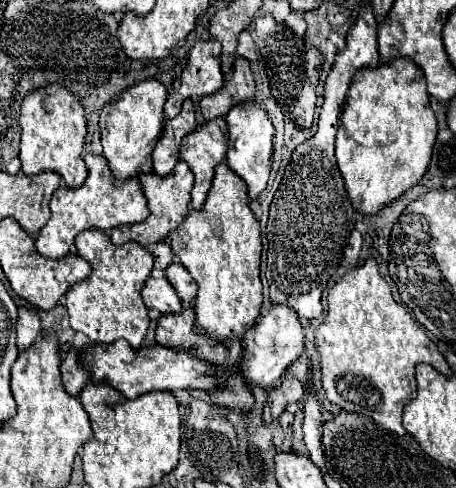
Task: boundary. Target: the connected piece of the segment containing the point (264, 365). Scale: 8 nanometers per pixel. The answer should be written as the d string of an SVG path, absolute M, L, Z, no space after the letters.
M272 305L270 311L256 321L256 325L242 339L242 363L240 373L248 383L270 387L280 381L282 373L302 355L304 351L304 329L294 309L288 305Z

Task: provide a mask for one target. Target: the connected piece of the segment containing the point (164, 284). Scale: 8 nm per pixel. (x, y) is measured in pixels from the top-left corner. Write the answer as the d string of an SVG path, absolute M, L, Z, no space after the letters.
M150 277L142 289L142 299L148 309L156 309L162 315L182 311L182 301L166 277Z

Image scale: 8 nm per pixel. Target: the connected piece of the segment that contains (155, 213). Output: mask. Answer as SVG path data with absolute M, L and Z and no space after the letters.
M180 161L168 177L156 177L156 173L146 173L146 175L138 175L138 181L140 181L142 191L148 199L150 217L142 223L136 223L136 225L124 225L124 227L120 225L120 227L112 229L110 239L112 239L114 245L124 245L126 241L136 241L142 247L152 245L152 243L160 243L168 237L170 231L174 231L184 221L184 217L190 211L190 191L192 191L194 175L184 161Z

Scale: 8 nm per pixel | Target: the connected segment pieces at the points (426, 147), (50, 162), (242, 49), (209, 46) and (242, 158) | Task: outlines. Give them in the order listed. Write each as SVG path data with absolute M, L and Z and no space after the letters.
M396 59L376 69L362 69L356 73L348 89L346 105L336 133L336 165L344 179L350 203L362 215L376 215L380 209L402 197L404 191L414 187L428 171L432 147L436 141L436 117L430 107L426 81L420 69L408 59Z
M48 85L44 89L28 93L22 101L22 111L20 111L22 141L20 141L20 155L18 155L22 163L20 169L24 175L38 175L44 171L54 171L66 181L66 187L76 189L84 185L86 175L88 175L88 169L82 161L82 149L84 149L84 139L86 139L86 119L84 119L84 109L80 101L76 101L76 97L68 93L68 89L62 89L62 93L58 93L58 89L60 85Z
M246 31L246 33L240 33L238 55L244 57L244 59L248 59L250 63L256 63L256 61L258 61L258 59L256 59L256 45L254 45L254 41L252 41L252 37L250 37L248 31Z
M198 41L192 51L186 69L182 71L178 83L172 85L170 97L166 101L166 119L174 119L186 99L202 99L224 87L224 77L220 71L220 43L218 41Z
M246 101L244 105L236 105L236 109L230 109L226 115L226 123L230 129L226 165L246 183L248 197L250 197L250 201L254 201L264 191L268 175L270 175L274 125L272 125L270 117L266 115L266 111L254 101Z

